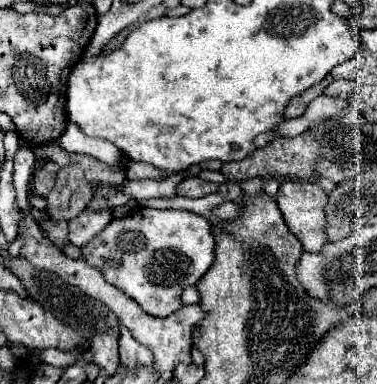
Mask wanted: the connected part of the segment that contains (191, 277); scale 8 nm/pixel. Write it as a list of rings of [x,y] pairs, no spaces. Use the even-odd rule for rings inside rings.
[[[137,209],[125,219],[111,221],[81,251],[89,265],[99,269],[113,287],[131,297],[145,313],[165,319],[183,307],[183,289],[195,285],[213,265],[215,237],[211,223],[191,211]],[[109,259],[119,259],[121,267],[107,265]]]

